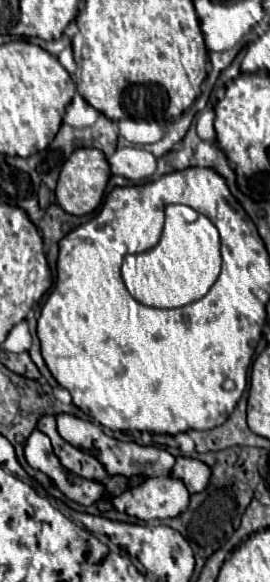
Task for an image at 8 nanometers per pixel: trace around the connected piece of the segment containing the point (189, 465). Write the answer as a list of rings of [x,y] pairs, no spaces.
[[[178,456],[174,466],[174,476],[184,480],[190,494],[204,490],[204,484],[208,484],[208,466],[200,460]]]

